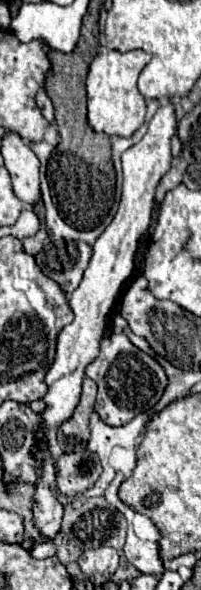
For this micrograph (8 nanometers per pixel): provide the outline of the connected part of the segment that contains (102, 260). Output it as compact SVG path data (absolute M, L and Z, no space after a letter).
M166 98L162 100L158 112L150 120L146 136L122 154L124 182L122 182L122 198L120 198L118 212L110 222L110 226L94 242L92 246L94 254L88 268L84 270L84 278L80 286L70 294L74 320L72 324L64 326L62 332L58 334L56 360L46 374L48 394L44 396L44 402L48 404L48 408L42 412L42 418L50 432L54 432L64 420L72 416L80 400L84 368L98 356L98 346L106 326L106 314L110 312L122 284L130 278L134 270L134 254L138 248L138 240L152 224L156 186L162 180L162 176L170 170L170 162L172 162L170 144L172 144L172 136L176 134L176 126L178 126L178 116L174 110L174 102Z

